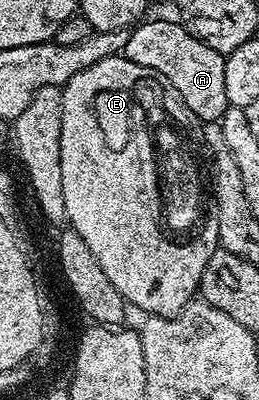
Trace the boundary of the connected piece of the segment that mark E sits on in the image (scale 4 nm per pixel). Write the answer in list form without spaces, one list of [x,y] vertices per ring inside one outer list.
[[[120,54],[110,56],[97,66],[89,66],[89,70],[81,70],[81,74],[73,74],[69,82],[64,84],[63,109],[61,110],[61,194],[65,194],[65,210],[67,211],[66,223],[74,232],[85,238],[85,246],[93,250],[93,258],[101,262],[101,270],[105,270],[109,282],[117,286],[124,300],[132,309],[140,308],[147,316],[176,316],[183,311],[183,307],[196,299],[199,283],[205,274],[209,258],[213,258],[219,242],[219,211],[214,195],[209,194],[209,188],[203,185],[203,176],[199,172],[162,172],[159,167],[168,164],[175,168],[178,164],[187,164],[191,155],[199,148],[199,136],[195,131],[201,128],[199,117],[189,110],[189,106],[177,94],[177,86],[152,68],[141,66],[137,62],[129,62],[127,57]]]

